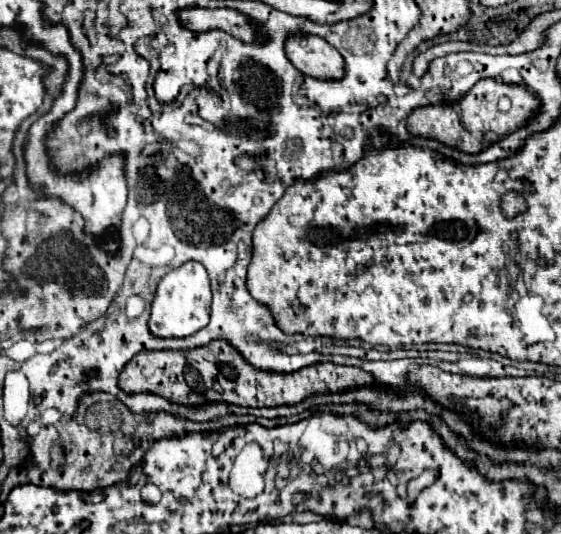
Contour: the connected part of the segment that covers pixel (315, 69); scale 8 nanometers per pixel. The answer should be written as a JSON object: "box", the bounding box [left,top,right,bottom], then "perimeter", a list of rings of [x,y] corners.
{"box":[286,35,344,79],"perimeter":[[[310,35],[306,47],[300,45],[296,37],[290,37],[286,43],[288,59],[298,71],[314,79],[342,79],[344,77],[344,59],[342,55],[324,39]]]}

